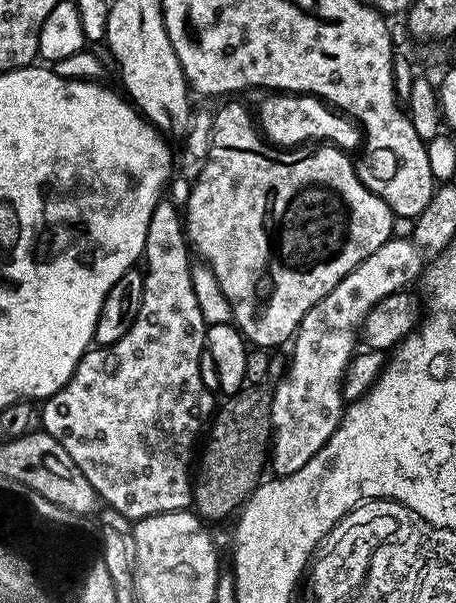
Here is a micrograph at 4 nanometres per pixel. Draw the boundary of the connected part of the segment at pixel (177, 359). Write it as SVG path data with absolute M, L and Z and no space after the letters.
M170 199L160 200L159 205L153 210L153 218L149 218L149 230L145 238L142 259L147 260L145 275L143 278L143 297L141 298L141 310L137 310L137 318L133 326L117 342L106 346L92 347L83 355L75 373L69 378L69 382L61 390L57 390L52 396L48 396L41 404L41 428L49 433L65 448L66 453L73 462L77 464L81 474L85 476L96 491L98 499L108 508L119 511L130 522L144 520L157 514L166 512L185 512L192 507L192 487L193 487L193 462L191 466L191 455L195 452L195 443L200 443L213 413L216 411L217 402L213 397L212 389L201 382L201 354L205 350L205 337L207 335L207 325L204 324L200 307L197 306L196 295L193 292L193 278L191 268L193 265L192 253L189 251L189 241L185 231L185 220L180 209L173 205Z

